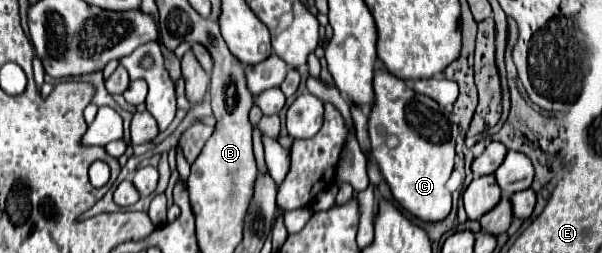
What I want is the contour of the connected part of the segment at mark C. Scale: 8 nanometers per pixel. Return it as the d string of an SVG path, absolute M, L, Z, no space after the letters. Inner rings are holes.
M388 70L374 74L374 106L368 118L368 132L370 132L370 146L372 156L380 166L380 172L386 180L386 184L392 190L394 200L408 210L412 216L416 216L422 222L440 222L450 214L452 208L452 194L446 188L446 182L454 170L454 144L458 136L458 128L454 126L450 112L442 110L440 104L436 104L432 98L412 92L404 80L392 76ZM394 134L398 136L400 144L396 148L386 146L386 136Z

